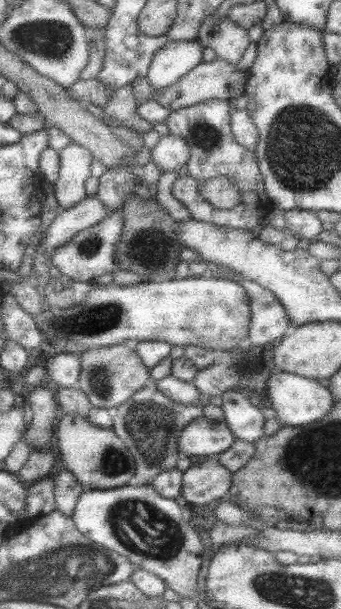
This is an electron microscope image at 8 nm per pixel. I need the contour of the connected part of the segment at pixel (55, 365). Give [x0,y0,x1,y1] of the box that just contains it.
[44,353,80,388]

